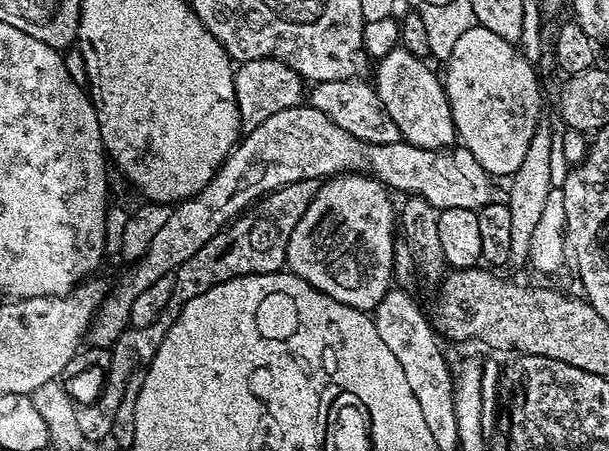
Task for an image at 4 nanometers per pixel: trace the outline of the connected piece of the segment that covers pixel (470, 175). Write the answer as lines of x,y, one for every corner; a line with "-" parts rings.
308,104
284,108
284,112
268,116
264,124
249,131
239,141
202,191
171,209
159,234
152,236
152,244
145,256
129,267
130,271
115,290
113,287
107,293
88,331
89,345
113,347
114,341
130,326
132,300
136,300
144,288
160,280
160,276
177,270
188,256
204,248
218,230
223,230
271,190
279,190
281,186
296,184
300,180
325,180
350,171
365,172
391,191
403,190
403,195
420,196
438,211
448,208
477,210
492,198
491,175
480,168
480,160
476,160
464,145
455,144
444,150
429,150
403,141
377,146
361,142
352,136
352,132
346,132
340,124
332,124
324,112

